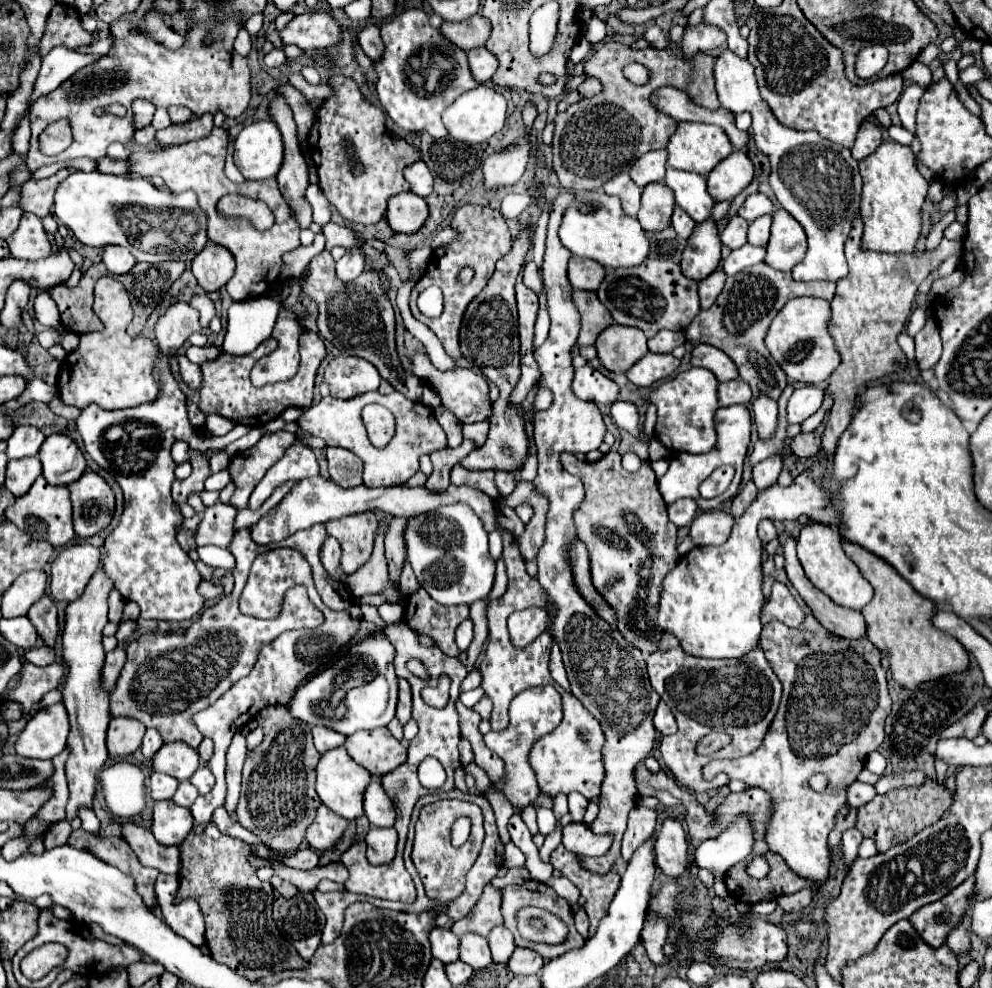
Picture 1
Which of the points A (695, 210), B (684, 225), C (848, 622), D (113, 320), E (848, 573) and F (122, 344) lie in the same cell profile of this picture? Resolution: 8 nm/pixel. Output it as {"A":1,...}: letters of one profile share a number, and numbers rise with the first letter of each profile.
{"A":1,"B":2,"C":3,"D":4,"E":5,"F":4}

